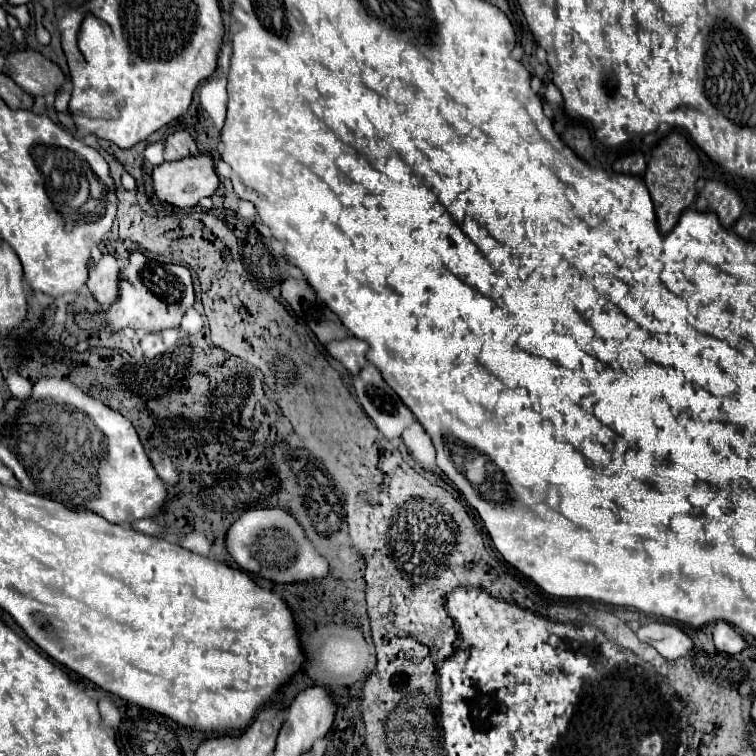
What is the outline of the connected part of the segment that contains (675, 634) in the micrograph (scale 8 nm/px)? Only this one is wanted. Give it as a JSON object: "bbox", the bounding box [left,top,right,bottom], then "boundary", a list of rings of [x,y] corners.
{"bbox":[635,623,693,659],"boundary":[[[647,623],[641,625],[635,633],[643,643],[649,643],[651,647],[655,647],[665,659],[679,659],[683,655],[687,655],[693,649],[693,641],[675,625],[669,623]]]}

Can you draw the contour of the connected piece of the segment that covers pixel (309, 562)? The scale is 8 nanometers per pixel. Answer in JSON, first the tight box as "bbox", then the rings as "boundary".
{"bbox":[225,507,329,583],"boundary":[[[279,507],[245,511],[227,531],[225,547],[243,571],[273,583],[313,583],[329,575],[329,561],[315,551],[301,523]]]}

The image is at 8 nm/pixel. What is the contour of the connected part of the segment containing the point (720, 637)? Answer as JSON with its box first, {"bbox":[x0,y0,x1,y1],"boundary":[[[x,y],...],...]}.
{"bbox":[713,621,747,655],"boundary":[[[717,621],[715,623],[715,633],[713,633],[713,641],[715,641],[715,647],[723,653],[729,653],[729,655],[735,655],[735,653],[741,653],[747,643],[745,639],[725,621]]]}

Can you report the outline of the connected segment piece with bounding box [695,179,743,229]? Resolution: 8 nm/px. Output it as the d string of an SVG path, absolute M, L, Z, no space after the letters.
M707 179L705 187L697 197L695 207L699 211L715 211L719 215L721 225L729 229L743 211L743 199L739 197L737 191L733 191L725 183L717 179Z

